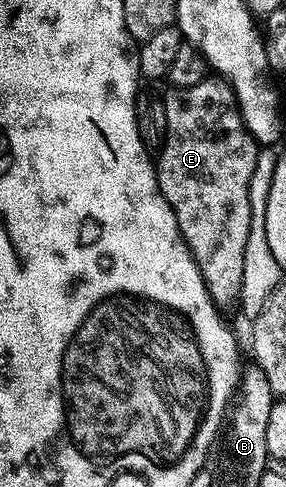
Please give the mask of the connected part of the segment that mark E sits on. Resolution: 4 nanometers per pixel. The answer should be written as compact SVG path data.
M210 78L190 88L170 87L168 91L163 96L167 114L165 142L159 149L161 157L158 155L155 160L159 190L175 214L181 237L199 266L210 298L218 309L224 310L232 304L234 307L241 298L243 254L251 230L249 183L251 174L255 174L259 145L245 128L237 96L228 80Z

